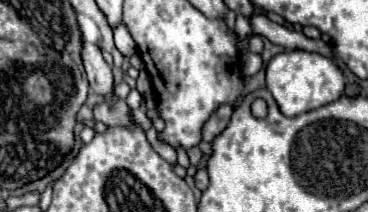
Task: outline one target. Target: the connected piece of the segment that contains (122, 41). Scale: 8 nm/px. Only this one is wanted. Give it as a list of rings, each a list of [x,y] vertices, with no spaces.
[[[120,24],[120,26],[114,30],[114,44],[116,44],[116,48],[120,50],[120,54],[122,54],[124,58],[130,58],[132,54],[136,54],[136,42],[132,40],[132,36],[130,36],[130,32],[126,30],[124,24]]]

